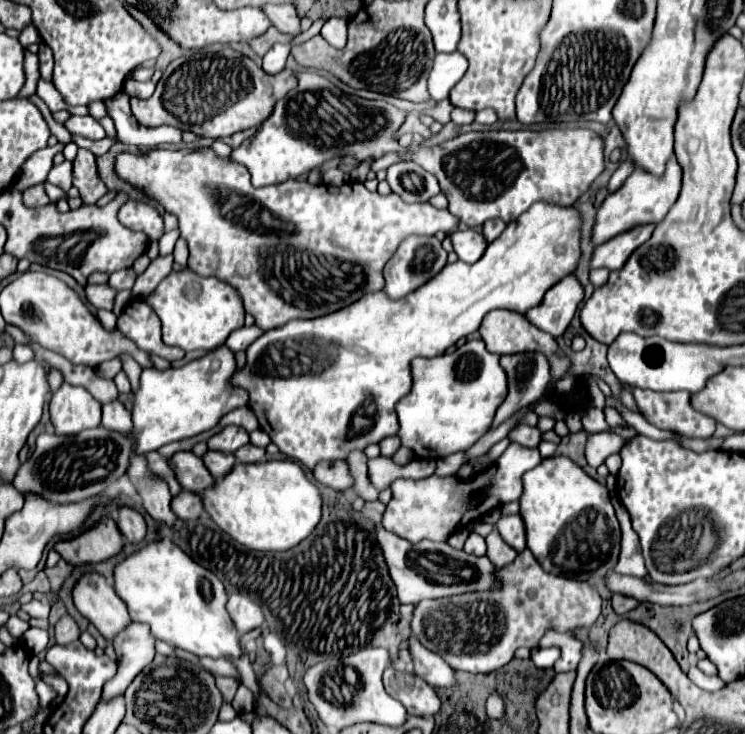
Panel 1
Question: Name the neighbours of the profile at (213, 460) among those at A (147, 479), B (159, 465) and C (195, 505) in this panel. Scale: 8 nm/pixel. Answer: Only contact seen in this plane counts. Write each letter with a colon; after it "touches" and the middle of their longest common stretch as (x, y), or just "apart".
A: apart
B: apart
C: apart

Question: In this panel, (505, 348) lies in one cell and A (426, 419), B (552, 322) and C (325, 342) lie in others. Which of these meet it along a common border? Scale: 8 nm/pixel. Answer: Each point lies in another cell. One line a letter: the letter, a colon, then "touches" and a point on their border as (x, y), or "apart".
A: touches (488, 349)
B: touches (539, 328)
C: touches (499, 309)

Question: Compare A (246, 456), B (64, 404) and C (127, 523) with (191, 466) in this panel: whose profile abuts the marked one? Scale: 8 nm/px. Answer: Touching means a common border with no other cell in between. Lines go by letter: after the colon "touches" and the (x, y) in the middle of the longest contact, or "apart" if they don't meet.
A: apart
B: apart
C: apart

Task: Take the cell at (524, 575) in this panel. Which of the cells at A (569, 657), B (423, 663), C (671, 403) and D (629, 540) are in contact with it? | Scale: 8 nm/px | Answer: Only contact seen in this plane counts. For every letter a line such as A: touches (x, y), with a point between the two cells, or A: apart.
A: touches (550, 629)
B: touches (435, 652)
C: apart
D: apart

